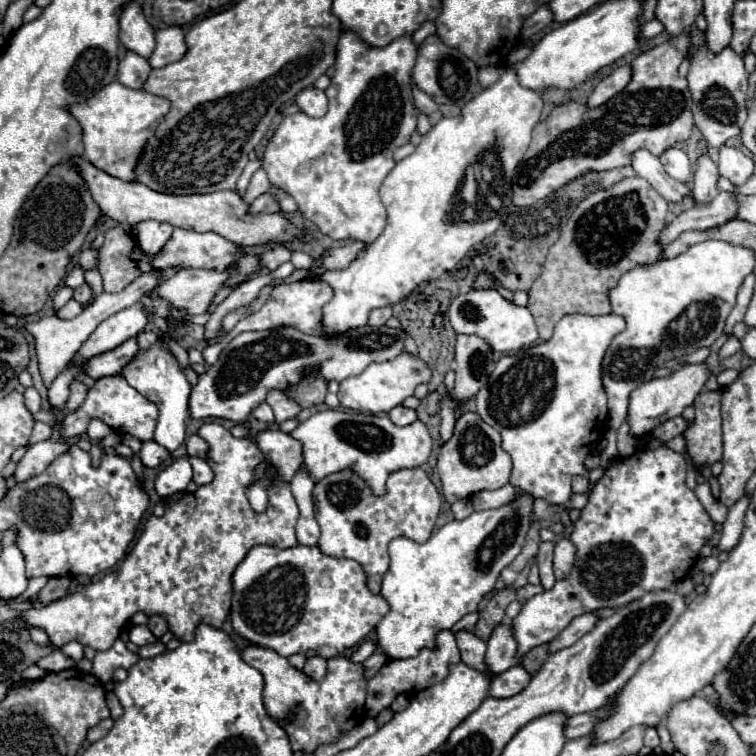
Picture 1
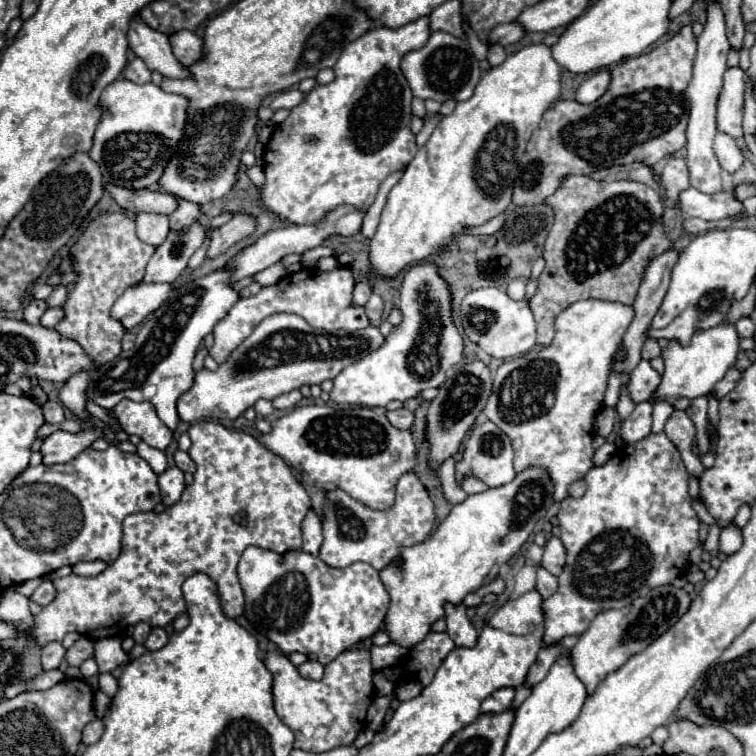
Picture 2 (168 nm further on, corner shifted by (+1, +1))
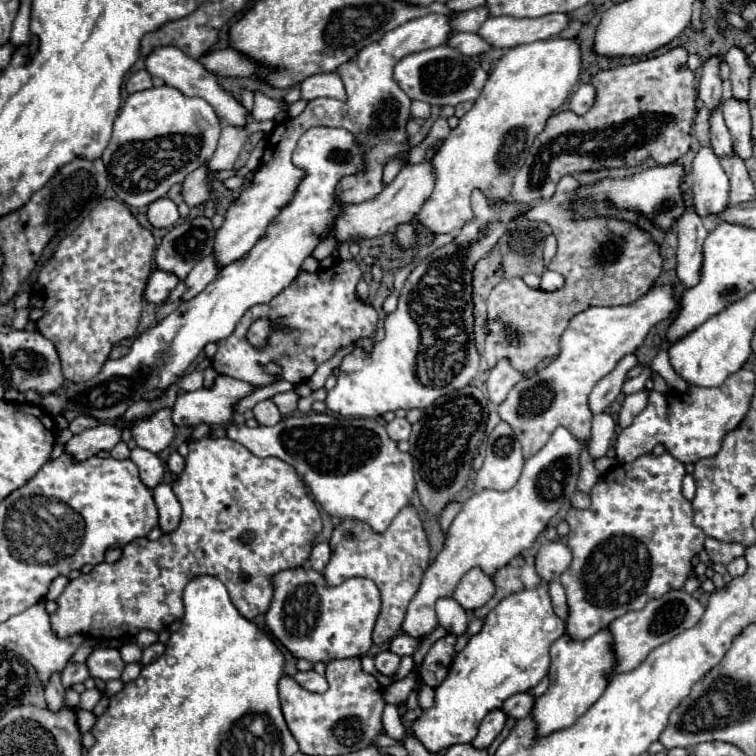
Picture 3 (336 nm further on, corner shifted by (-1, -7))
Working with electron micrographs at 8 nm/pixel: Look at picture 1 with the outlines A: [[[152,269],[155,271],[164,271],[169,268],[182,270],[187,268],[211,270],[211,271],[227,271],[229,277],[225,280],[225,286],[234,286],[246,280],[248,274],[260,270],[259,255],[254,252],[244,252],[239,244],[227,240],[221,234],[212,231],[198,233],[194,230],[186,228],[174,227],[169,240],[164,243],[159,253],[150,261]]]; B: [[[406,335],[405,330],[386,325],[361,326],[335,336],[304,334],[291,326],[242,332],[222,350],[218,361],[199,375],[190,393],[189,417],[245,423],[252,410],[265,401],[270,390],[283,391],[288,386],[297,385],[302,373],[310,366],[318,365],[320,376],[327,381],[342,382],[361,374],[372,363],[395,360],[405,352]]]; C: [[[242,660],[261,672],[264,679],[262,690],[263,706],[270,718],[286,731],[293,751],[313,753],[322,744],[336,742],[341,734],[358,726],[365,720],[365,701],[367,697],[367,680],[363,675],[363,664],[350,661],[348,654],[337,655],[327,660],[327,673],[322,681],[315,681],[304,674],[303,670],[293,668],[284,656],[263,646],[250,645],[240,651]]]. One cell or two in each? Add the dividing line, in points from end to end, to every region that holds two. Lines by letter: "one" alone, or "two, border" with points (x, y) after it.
A: one
B: one
C: one

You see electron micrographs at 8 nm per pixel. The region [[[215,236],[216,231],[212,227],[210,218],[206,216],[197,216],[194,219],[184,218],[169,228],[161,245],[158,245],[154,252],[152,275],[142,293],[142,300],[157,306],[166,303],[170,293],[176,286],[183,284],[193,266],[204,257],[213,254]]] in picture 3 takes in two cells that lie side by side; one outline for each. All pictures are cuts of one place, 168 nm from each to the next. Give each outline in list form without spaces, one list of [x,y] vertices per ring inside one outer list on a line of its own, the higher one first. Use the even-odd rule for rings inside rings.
[[[184,218],[163,237],[154,252],[153,268],[171,273],[183,284],[193,266],[213,254],[216,231],[210,218]]]
[[[153,268],[152,275],[150,275],[142,293],[142,300],[157,306],[164,304],[168,301],[170,293],[178,285],[181,285],[181,282],[177,276]]]

